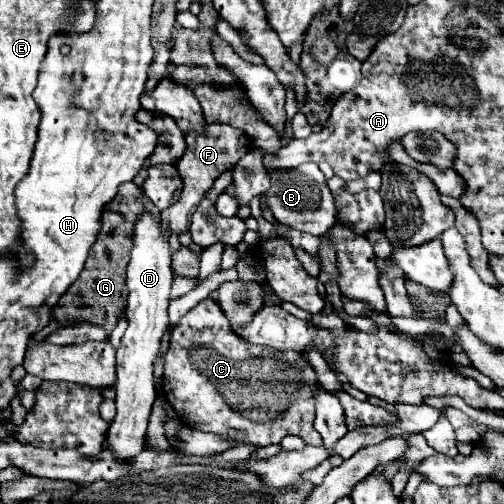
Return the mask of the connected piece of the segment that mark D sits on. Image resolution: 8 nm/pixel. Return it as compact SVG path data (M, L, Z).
M144 210L138 214L132 230L132 252L128 264L128 330L118 348L116 364L116 404L118 414L108 430L110 448L120 460L132 460L144 448L146 426L150 408L156 400L154 390L154 358L160 352L160 340L168 328L168 304L170 304L170 286L172 286L172 268L170 268L170 244L164 222Z

